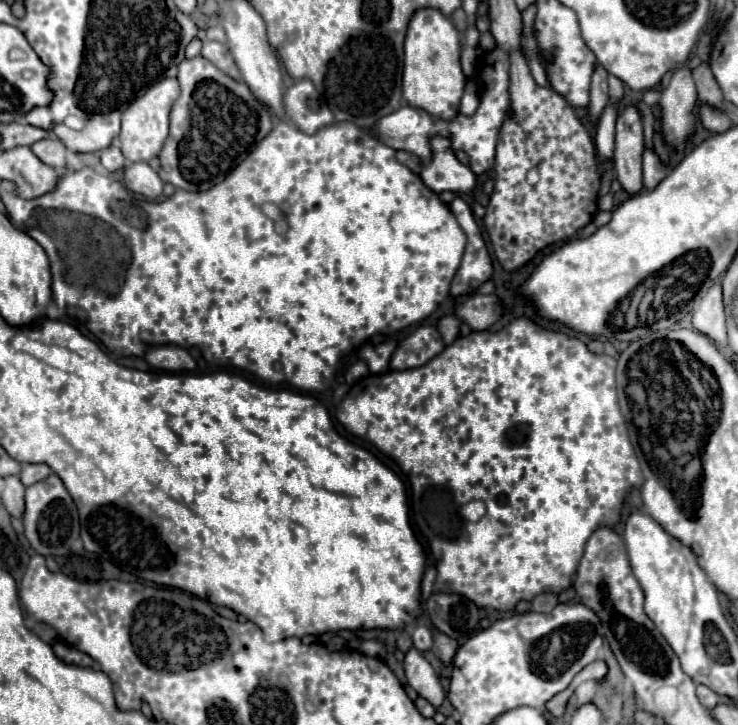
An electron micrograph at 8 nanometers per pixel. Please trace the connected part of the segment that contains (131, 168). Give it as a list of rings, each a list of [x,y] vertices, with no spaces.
[[[129,163],[123,167],[123,179],[129,191],[145,195],[149,199],[157,199],[163,193],[163,181],[157,175],[157,171],[153,171],[149,167],[149,163]]]

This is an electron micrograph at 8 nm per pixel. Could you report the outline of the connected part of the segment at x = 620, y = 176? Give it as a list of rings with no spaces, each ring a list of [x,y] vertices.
[[[631,105],[617,119],[617,137],[615,137],[615,177],[621,187],[635,195],[643,189],[643,171],[641,171],[641,155],[645,151],[643,145],[643,121],[639,111]]]

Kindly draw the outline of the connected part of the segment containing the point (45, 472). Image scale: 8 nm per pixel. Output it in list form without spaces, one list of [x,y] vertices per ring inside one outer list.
[[[25,463],[23,469],[21,469],[21,473],[19,473],[19,479],[21,479],[21,483],[23,483],[25,487],[29,487],[29,485],[33,485],[33,483],[37,483],[37,481],[43,481],[43,479],[49,477],[51,473],[53,473],[53,471],[51,471],[49,465],[43,465],[43,463],[39,463],[39,465]]]

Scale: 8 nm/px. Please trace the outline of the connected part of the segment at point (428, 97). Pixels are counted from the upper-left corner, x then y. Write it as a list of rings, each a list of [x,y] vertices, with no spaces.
[[[419,9],[407,29],[405,67],[403,67],[403,99],[409,107],[423,109],[435,119],[451,121],[459,113],[459,101],[467,77],[459,63],[461,35],[455,25],[437,9]]]

